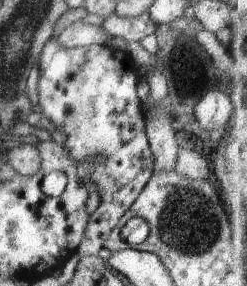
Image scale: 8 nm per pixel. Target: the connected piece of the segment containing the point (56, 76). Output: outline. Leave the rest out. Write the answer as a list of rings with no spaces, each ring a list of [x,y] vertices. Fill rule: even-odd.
[[[55,36],[46,42],[39,57],[40,75],[37,90],[41,112],[54,122],[56,129],[60,129],[66,135],[63,146],[70,152],[76,163],[81,162],[86,156],[95,163],[91,177],[98,186],[100,205],[89,215],[89,222],[85,227],[82,241],[77,247],[77,253],[80,257],[98,256],[98,251],[102,249],[112,229],[118,225],[120,217],[136,201],[138,194],[153,176],[153,155],[145,132],[142,100],[137,92],[140,78],[138,66],[126,51],[112,46],[66,48],[61,46]]]

